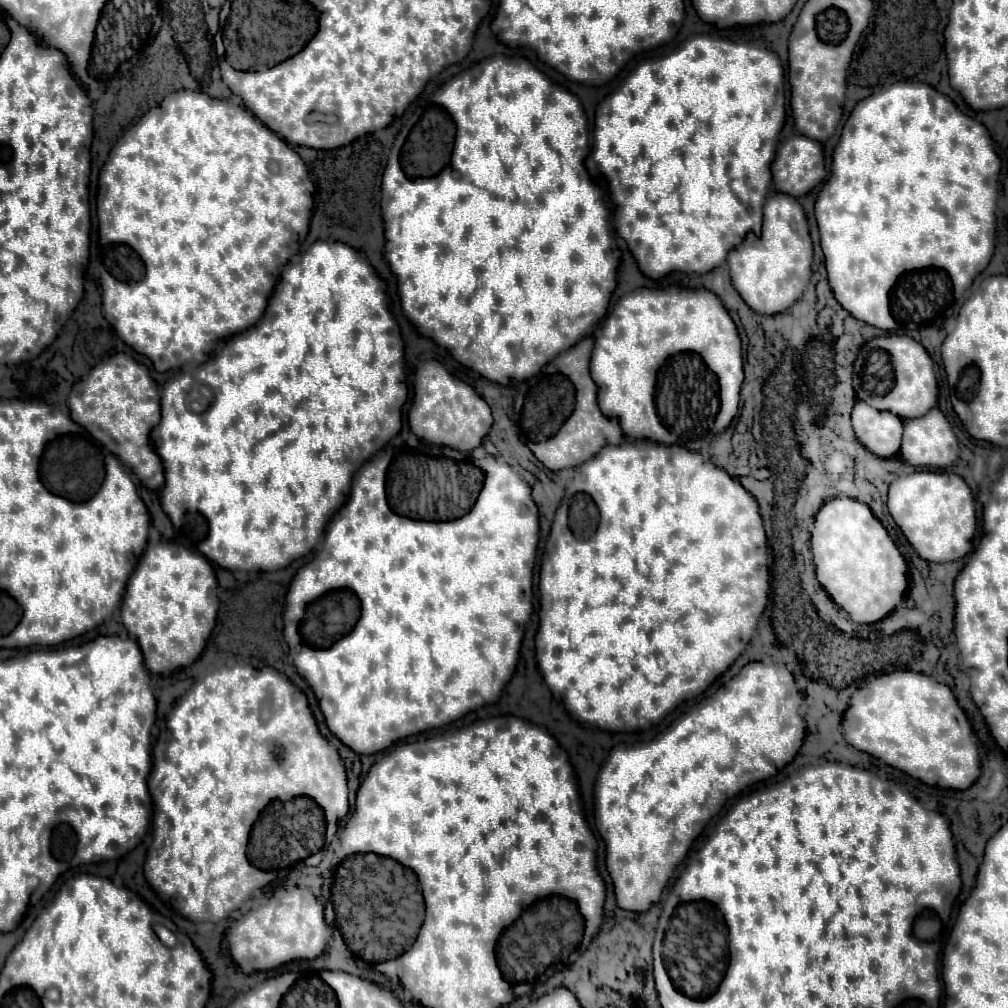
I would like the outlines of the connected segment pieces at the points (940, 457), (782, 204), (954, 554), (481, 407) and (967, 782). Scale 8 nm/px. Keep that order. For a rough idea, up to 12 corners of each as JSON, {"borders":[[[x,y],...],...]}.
{"borders":[[[933,407],[905,421],[901,459],[947,469],[959,441]],[[773,193],[759,239],[729,253],[731,283],[759,315],[787,311],[811,277],[795,197]],[[901,475],[887,509],[921,559],[969,553],[975,501],[959,475]],[[439,361],[415,371],[409,429],[461,453],[491,429],[489,405]],[[895,671],[841,721],[859,751],[931,787],[979,777],[951,689]]]}

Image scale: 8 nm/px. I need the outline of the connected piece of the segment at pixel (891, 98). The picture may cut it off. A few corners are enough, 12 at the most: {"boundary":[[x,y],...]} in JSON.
{"boundary":[[925,83],[855,105],[815,201],[855,319],[941,325],[1001,161]]}

